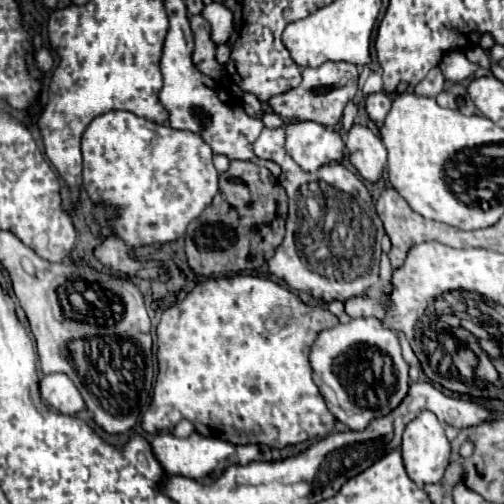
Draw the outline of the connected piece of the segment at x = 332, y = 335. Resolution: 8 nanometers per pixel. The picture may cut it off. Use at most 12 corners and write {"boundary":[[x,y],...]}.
{"boundary":[[376,317],[326,329],[312,371],[332,415],[362,431],[410,389],[398,335]]}

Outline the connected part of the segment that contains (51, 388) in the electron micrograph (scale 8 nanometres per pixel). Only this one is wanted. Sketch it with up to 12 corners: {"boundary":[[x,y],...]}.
{"boundary":[[64,373],[44,375],[42,399],[64,415],[84,409],[84,399]]}

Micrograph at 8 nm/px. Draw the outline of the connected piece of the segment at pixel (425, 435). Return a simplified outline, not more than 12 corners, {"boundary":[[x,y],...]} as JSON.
{"boundary":[[434,413],[406,425],[402,459],[418,485],[438,483],[450,443]]}

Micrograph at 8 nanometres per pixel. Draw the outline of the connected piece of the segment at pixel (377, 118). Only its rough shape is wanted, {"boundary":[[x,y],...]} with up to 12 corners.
{"boundary":[[372,93],[364,101],[376,125],[384,121],[392,105],[386,93]]}

